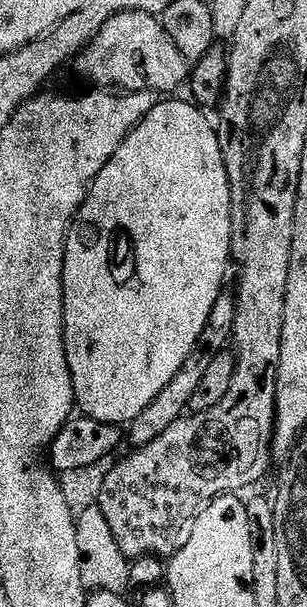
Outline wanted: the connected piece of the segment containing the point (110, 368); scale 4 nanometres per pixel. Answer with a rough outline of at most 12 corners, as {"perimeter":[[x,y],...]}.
{"perimeter":[[157,101],[64,246],[83,417],[178,376],[232,262],[217,127]]}

